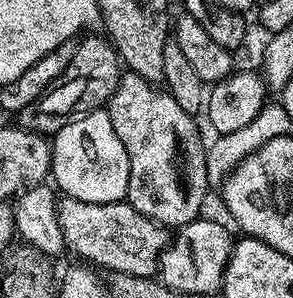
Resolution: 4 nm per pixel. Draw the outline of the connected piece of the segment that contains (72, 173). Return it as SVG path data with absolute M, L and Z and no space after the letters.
M104 108L82 113L66 120L54 137L52 180L61 181L61 189L74 201L83 203L115 203L126 200L129 164L127 151L111 127L111 119Z

